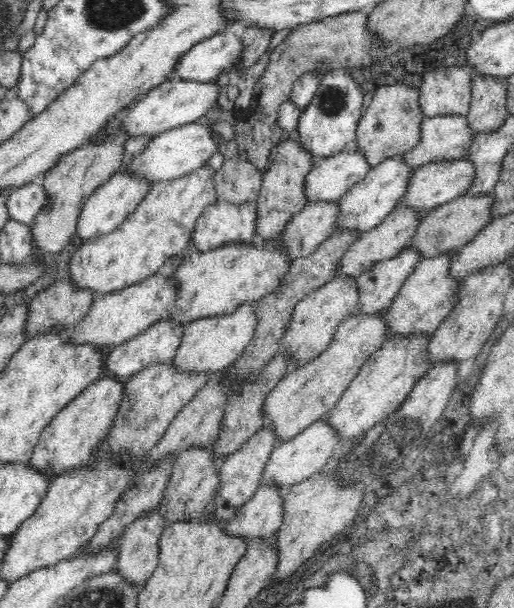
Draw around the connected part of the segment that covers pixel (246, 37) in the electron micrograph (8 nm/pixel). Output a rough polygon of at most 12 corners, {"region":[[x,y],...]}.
{"region":[[237,24],[229,29],[241,39],[242,63],[237,73],[253,65],[268,50],[277,33]]}

